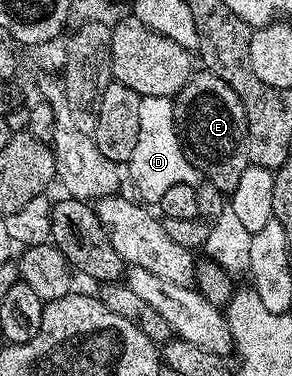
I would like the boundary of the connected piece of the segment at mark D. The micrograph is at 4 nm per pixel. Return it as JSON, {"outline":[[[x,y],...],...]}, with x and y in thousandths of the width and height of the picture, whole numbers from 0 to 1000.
{"outline":[[[486,253],[476,269],[476,378],[462,383],[462,407],[449,407],[435,465],[455,473],[455,497],[486,519],[479,527],[510,545],[548,543],[558,513],[572,513],[586,492],[623,487],[671,497],[692,484],[695,468],[675,452],[675,436],[620,378],[606,324],[592,316],[592,263],[582,255]]]}

